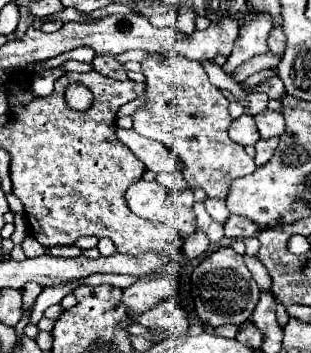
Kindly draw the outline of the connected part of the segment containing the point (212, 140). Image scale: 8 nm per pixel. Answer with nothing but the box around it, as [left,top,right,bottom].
[132,53,256,199]

